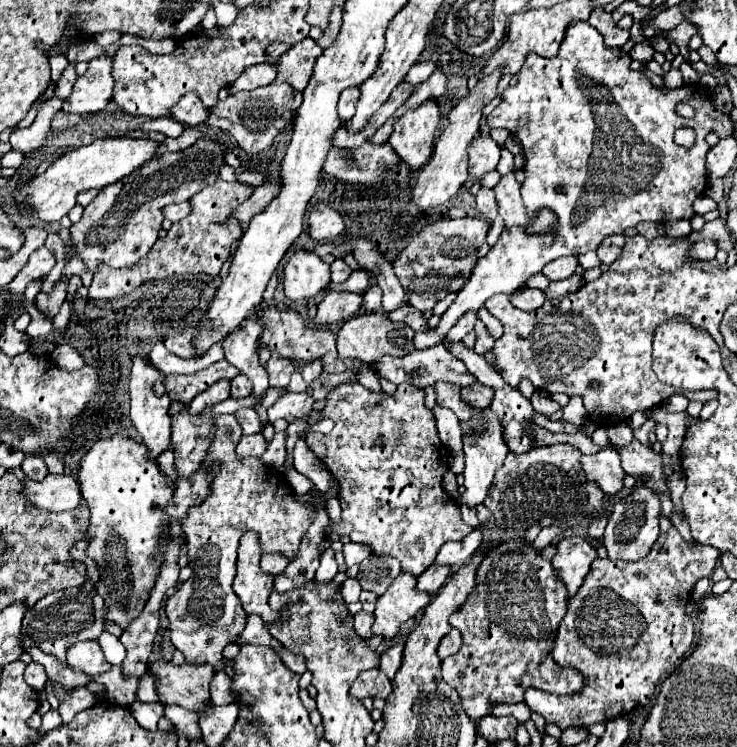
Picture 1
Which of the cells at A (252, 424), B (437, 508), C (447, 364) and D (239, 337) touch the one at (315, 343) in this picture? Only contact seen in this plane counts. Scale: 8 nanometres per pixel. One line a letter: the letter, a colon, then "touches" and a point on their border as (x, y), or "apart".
A: apart
B: touches (366, 387)
C: touches (373, 371)
D: touches (263, 330)

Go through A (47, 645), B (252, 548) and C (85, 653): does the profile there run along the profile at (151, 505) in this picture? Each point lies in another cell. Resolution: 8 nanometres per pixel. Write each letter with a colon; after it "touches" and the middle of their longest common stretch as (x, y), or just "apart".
A: touches (104, 600)
B: apart
C: apart

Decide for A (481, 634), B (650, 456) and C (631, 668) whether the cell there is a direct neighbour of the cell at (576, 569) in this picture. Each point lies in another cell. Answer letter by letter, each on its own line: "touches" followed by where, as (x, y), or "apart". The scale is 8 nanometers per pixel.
A: touches (559, 579)
B: apart
C: touches (584, 579)

